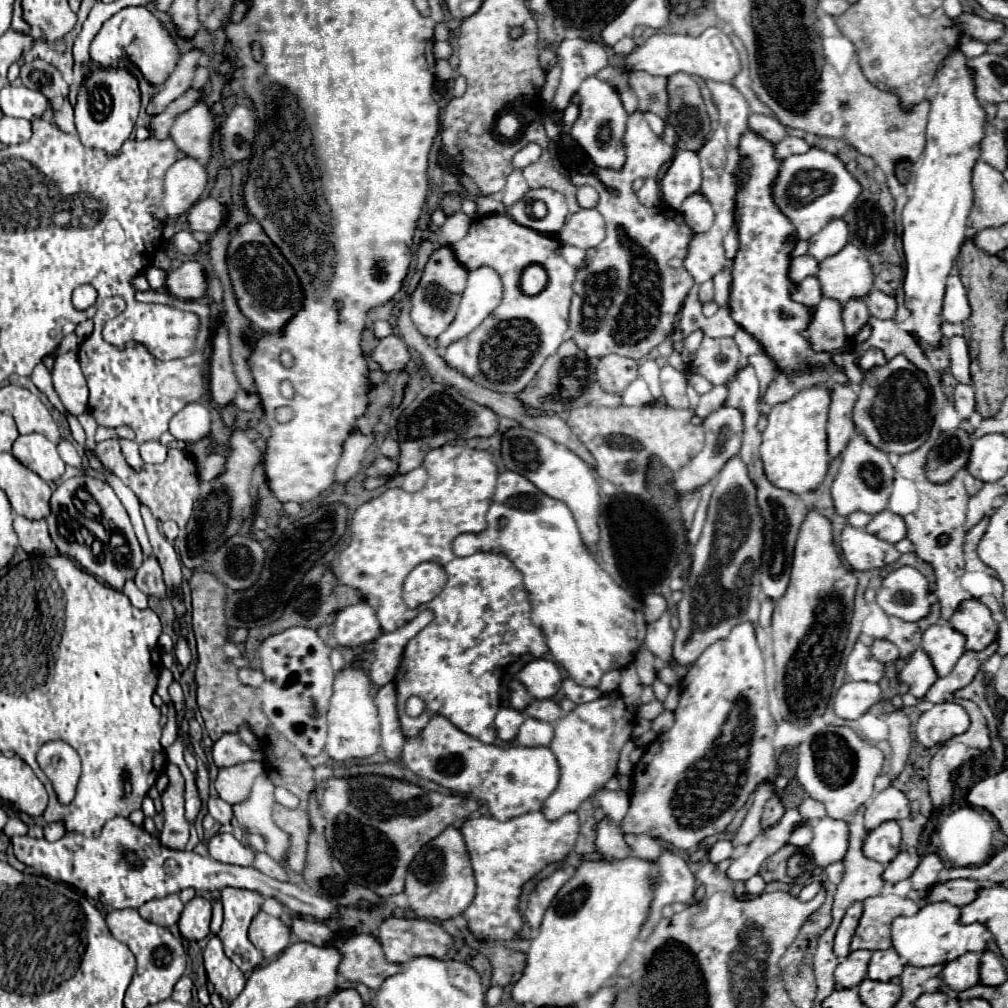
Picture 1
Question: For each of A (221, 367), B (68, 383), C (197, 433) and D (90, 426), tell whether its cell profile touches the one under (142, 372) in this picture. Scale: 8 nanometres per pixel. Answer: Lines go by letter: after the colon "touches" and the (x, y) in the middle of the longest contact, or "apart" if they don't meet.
A: touches (208, 366)
B: touches (85, 380)
C: touches (177, 412)
D: touches (93, 418)

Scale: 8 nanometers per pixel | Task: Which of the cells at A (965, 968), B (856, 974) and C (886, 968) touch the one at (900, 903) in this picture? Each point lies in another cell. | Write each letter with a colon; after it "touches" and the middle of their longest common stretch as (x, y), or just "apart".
A: apart
B: touches (860, 949)
C: touches (881, 949)

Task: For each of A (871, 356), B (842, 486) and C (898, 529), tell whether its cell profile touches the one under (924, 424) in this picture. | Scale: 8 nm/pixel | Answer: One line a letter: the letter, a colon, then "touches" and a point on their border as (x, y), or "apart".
A: touches (878, 366)
B: touches (870, 443)
C: apart

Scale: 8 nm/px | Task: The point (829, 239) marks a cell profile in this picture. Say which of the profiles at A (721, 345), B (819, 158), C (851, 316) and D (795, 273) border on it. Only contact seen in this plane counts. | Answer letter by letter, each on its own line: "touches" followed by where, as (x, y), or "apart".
A: apart
B: touches (824, 226)
C: apart
D: touches (812, 258)

